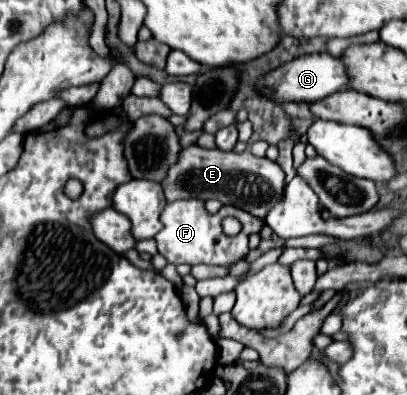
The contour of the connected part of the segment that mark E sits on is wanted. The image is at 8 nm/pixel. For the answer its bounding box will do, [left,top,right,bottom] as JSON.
[162,146,284,218]

